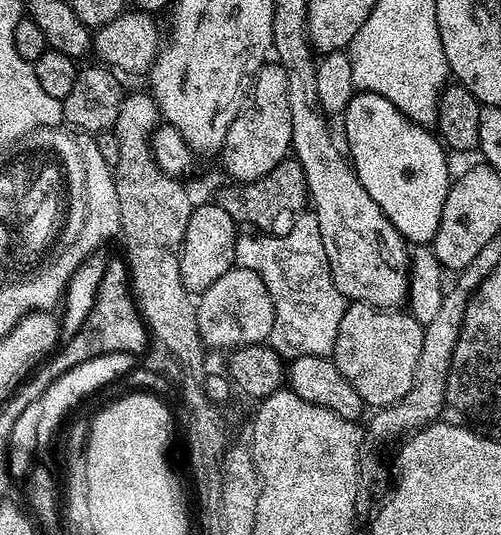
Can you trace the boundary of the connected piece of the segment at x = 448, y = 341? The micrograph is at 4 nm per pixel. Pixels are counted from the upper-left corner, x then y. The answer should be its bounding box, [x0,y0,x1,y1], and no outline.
[366,284,469,441]

